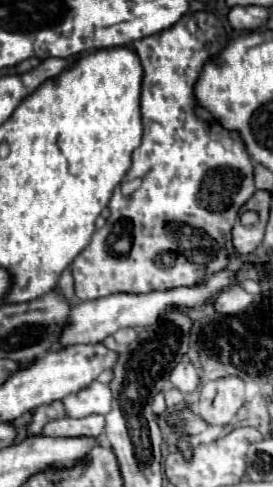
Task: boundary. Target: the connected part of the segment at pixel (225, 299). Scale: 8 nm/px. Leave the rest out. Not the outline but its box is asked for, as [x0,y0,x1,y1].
[213,285,253,315]

